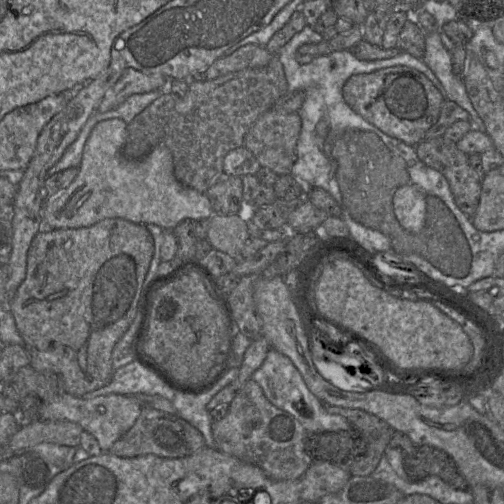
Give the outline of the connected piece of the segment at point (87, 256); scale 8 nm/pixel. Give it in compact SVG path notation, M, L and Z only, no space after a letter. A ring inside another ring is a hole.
M121 218L104 219L89 227L68 229L43 228L38 232L27 252L25 278L8 305L16 328L23 339L23 346L29 355L29 365L38 372L56 374L62 383L62 390L73 396L80 397L87 392L107 385L111 381L114 372L111 357L112 350L136 316L139 297L142 293L144 280L153 254L154 241L146 226Z

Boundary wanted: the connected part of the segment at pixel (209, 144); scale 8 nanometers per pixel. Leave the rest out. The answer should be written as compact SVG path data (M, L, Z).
M276 54L269 64L262 68L243 69L210 81L189 81L189 90L185 97L176 100L170 93L164 91L127 124L122 154L129 160L139 160L156 145L163 144L172 153L176 179L185 187L205 193L211 184L224 174L223 162L227 153L244 146L245 136L252 124L288 92L284 69Z

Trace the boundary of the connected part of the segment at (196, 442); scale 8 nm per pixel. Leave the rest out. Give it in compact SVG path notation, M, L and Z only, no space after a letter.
M141 407L134 425L109 449L118 457L155 455L161 458L182 458L205 447L201 433L176 414L169 414L151 407Z

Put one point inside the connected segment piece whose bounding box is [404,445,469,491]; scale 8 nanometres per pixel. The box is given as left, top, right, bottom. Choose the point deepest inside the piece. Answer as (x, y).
(426, 460)

